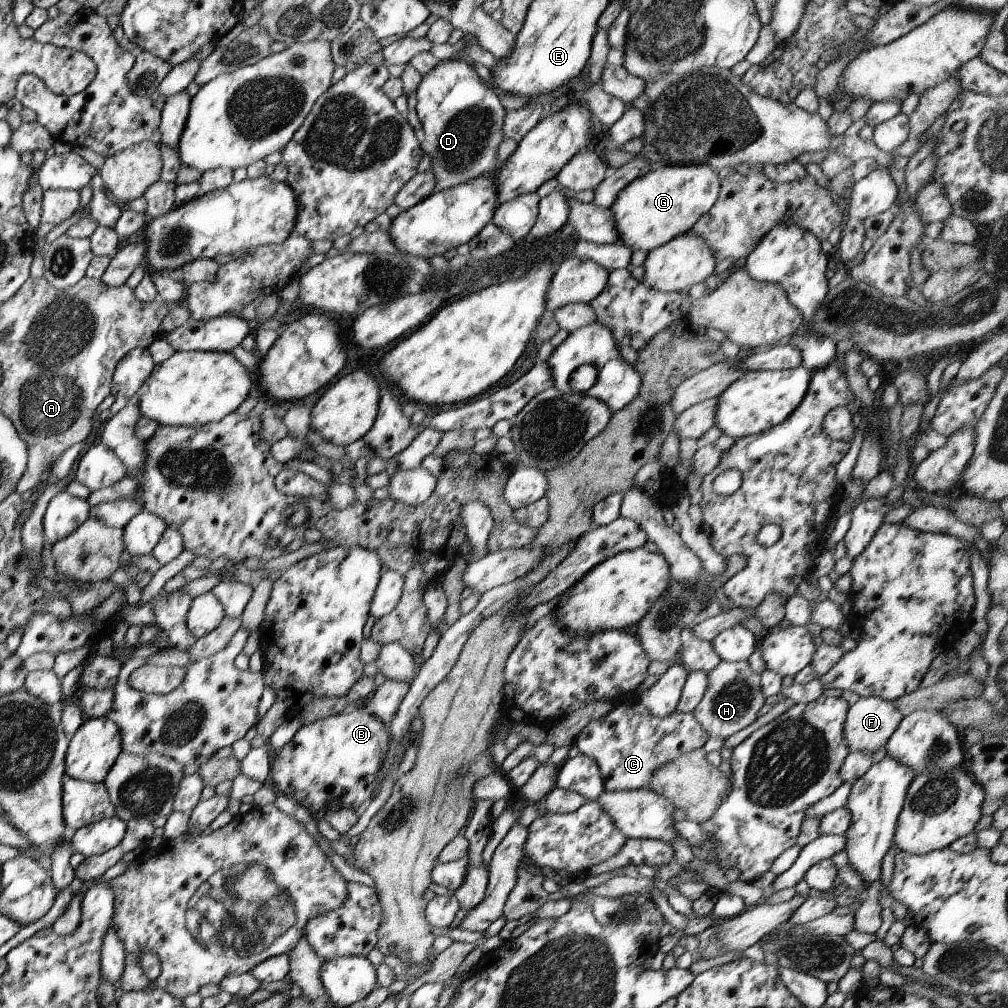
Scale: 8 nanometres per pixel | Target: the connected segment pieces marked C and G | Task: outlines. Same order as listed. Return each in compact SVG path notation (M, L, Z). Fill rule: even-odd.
M621 700L607 715L589 722L576 737L574 745L577 746L580 754L586 755L595 762L605 791L629 791L650 790L651 778L660 767L663 767L663 764L676 760L683 754L701 749L707 739L708 735L693 719L691 713L675 710L664 718L656 718L650 716L639 702L629 706Z
M707 164L663 166L647 172L644 176L635 178L617 194L615 201L609 208L619 242L632 252L643 250L647 253L657 246L687 233L691 226L703 214L706 214L717 201L720 187L721 182L717 172L713 171L713 168Z

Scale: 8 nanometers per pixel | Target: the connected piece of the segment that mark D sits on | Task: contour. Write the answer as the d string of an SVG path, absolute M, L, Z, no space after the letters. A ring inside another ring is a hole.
M461 60L439 61L430 72L421 76L419 85L414 91L414 98L416 101L414 109L425 135L421 150L431 159L429 169L436 179L434 192L458 186L496 168L496 147L503 139L502 121L506 112L492 90L487 88L477 76L472 66Z

